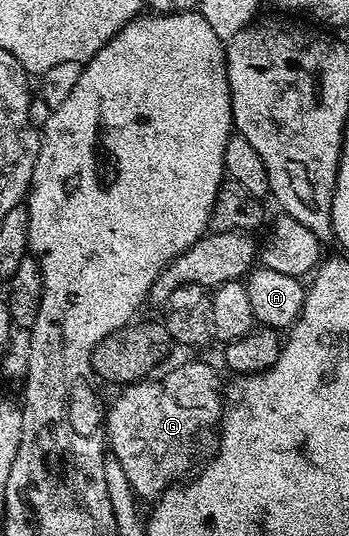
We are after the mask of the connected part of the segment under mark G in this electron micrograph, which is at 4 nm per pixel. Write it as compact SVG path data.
M186 362L183 366L178 366L175 370L170 370L163 376L162 382L154 382L155 380L143 380L141 382L131 382L125 387L123 394L118 394L114 398L114 403L109 403L108 409L104 414L104 425L106 428L106 440L108 443L109 453L112 455L113 461L120 464L120 468L124 468L124 472L128 476L128 484L132 484L135 495L139 499L157 500L165 490L170 489L183 477L182 473L190 466L190 461L194 458L194 445L198 442L198 434L205 432L209 426L217 427L224 413L224 382L218 379L218 374L206 362Z

